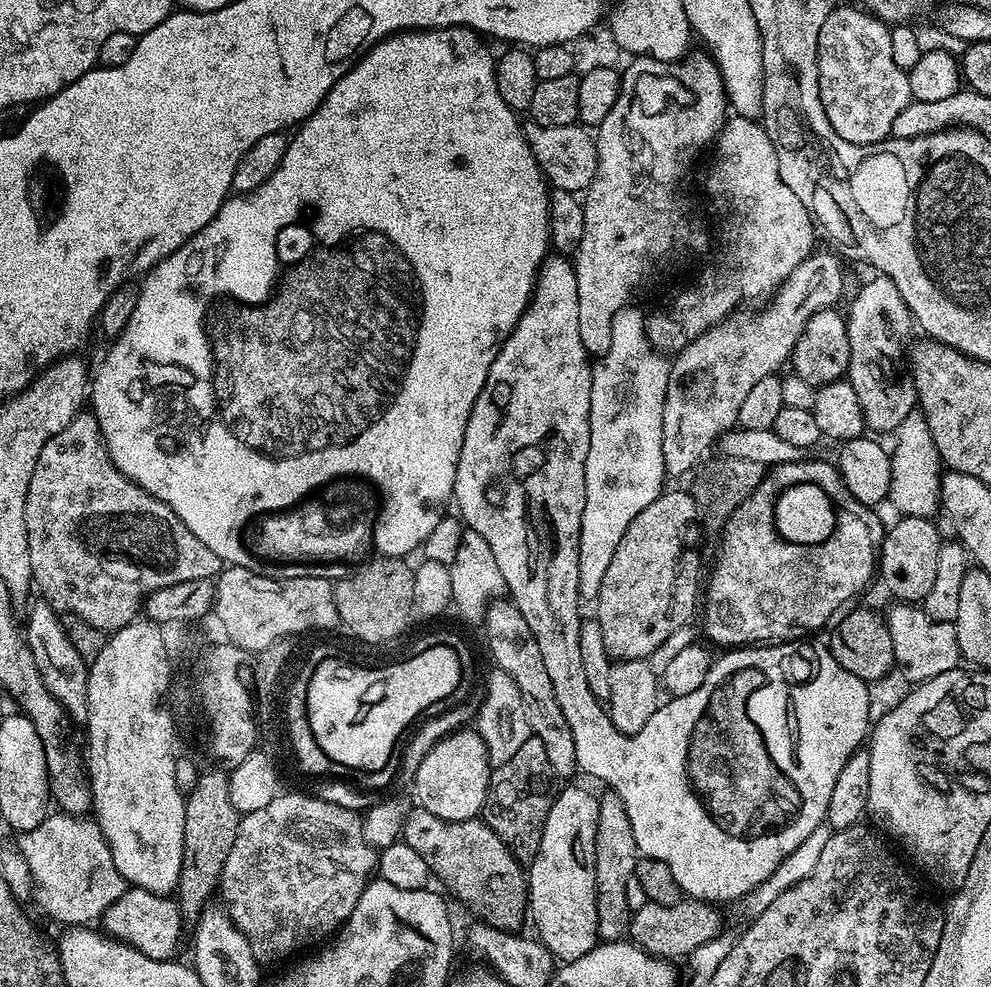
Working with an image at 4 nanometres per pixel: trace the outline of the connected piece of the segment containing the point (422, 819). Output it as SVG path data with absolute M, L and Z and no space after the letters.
M416 806L405 815L404 831L402 833L403 843L408 843L407 851L420 856L425 864L423 867L429 873L433 872L470 911L476 915L475 919L481 924L489 924L503 932L519 933L520 928L526 924L526 913L528 912L528 877L525 865L516 860L514 854L502 842L480 818L474 820L443 820L426 809Z

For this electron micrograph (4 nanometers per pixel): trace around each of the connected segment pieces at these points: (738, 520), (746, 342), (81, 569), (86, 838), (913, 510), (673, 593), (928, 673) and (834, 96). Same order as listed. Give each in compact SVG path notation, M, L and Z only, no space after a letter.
M831 459L782 462L765 471L762 482L754 486L754 494L730 514L724 523L723 532L719 533L720 553L716 556L716 565L712 568L712 577L707 577L706 587L702 592L702 616L704 612L704 632L716 644L724 646L752 646L757 642L776 642L787 632L801 628L808 632L811 628L820 628L836 611L845 607L851 596L856 596L868 583L874 580L874 569L878 564L876 540L867 522L854 512L837 511L836 525L821 544L790 544L776 533L774 506L776 500L790 484L817 484L829 490L839 489L840 469Z
M819 252L803 260L794 270L794 274L790 274L790 278L786 278L786 282L776 289L774 299L768 302L773 304L765 303L763 305L765 308L761 312L737 311L727 320L722 320L702 334L698 334L698 338L694 338L685 348L675 353L668 370L666 402L662 406L662 462L669 477L684 475L687 477L709 455L708 447L711 444L713 447L724 433L737 427L738 410L742 410L746 394L750 394L750 389L757 382L762 382L762 378L777 375L781 371L779 368L783 364L785 367L791 361L792 350L806 322L810 322L810 318L818 314L818 310L839 305L840 295L844 292L844 268L840 265L841 257Z
M84 410L70 422L70 426L66 426L66 430L58 430L58 434L54 434L54 438L50 438L46 446L42 446L42 454L38 454L38 466L34 466L34 475L30 477L30 490L26 490L26 538L30 546L32 579L38 592L40 588L39 595L57 612L61 614L69 612L67 614L69 617L86 622L102 633L111 634L117 632L122 626L126 626L131 620L137 619L144 601L154 590L162 590L162 586L174 586L178 582L212 580L220 575L222 562L218 554L214 554L214 550L206 546L206 542L198 542L198 538L194 538L186 522L182 522L182 518L178 518L178 514L174 514L174 510L170 510L166 502L154 498L146 490L139 488L130 478L120 473L118 466L114 466L104 441L95 416L91 411Z
M56 810L45 815L44 820L34 826L34 830L19 833L18 839L20 853L32 875L34 900L63 926L95 925L105 910L118 902L118 898L122 898L126 882L118 872L118 866L114 866L110 846L95 819L69 816L66 812Z
M913 410L906 414L902 426L894 433L896 445L891 445L892 458L892 489L888 491L888 500L897 508L900 516L935 517L935 512L941 507L940 477L936 472L936 464L941 463L938 450L934 446L934 438L930 434L930 426L926 426L923 412Z
M665 490L661 492L658 498L654 498L654 502L650 502L650 506L646 506L646 510L642 510L642 514L638 514L638 518L634 518L634 522L630 522L630 526L626 526L626 534L622 534L622 542L618 542L618 550L614 550L614 558L610 558L610 566L606 569L606 574L602 577L602 586L598 590L598 594L596 595L596 599L594 601L594 607L596 607L596 612L594 612L594 618L598 622L598 626L602 630L602 642L606 644L606 650L608 651L609 657L613 661L618 660L647 660L650 653L654 650L658 650L658 646L670 633L674 630L678 630L678 626L682 626L683 624L689 623L693 618L692 615L697 615L698 612L698 597L702 592L702 576L700 580L700 572L696 569L696 556L692 552L688 552L688 531L692 528L692 523L697 523L700 511L698 510L698 506L694 502L694 498L692 497L691 491L684 490L684 492L671 492L671 490Z
M896 602L886 612L890 642L894 646L894 664L906 679L918 685L924 680L938 678L938 674L946 674L954 670L962 660L958 650L958 634L953 622L938 622L930 618L923 610L912 602Z
M837 6L822 22L822 34L818 34L818 66L820 67L820 97L834 126L838 138L846 138L851 144L881 144L892 136L894 118L902 114L904 107L913 99L909 73L903 72L894 63L888 47L892 28L863 8Z

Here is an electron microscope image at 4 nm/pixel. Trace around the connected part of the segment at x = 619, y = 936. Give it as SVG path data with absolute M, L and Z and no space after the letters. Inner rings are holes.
M615 794L607 795L599 797L598 826L594 842L594 854L596 855L594 882L596 883L596 905L598 906L596 934L604 942L622 940L628 936L628 927L633 913L626 902L626 885L629 884L630 878L636 875L638 859L634 830L630 830L630 818L626 818L626 810L620 799Z

